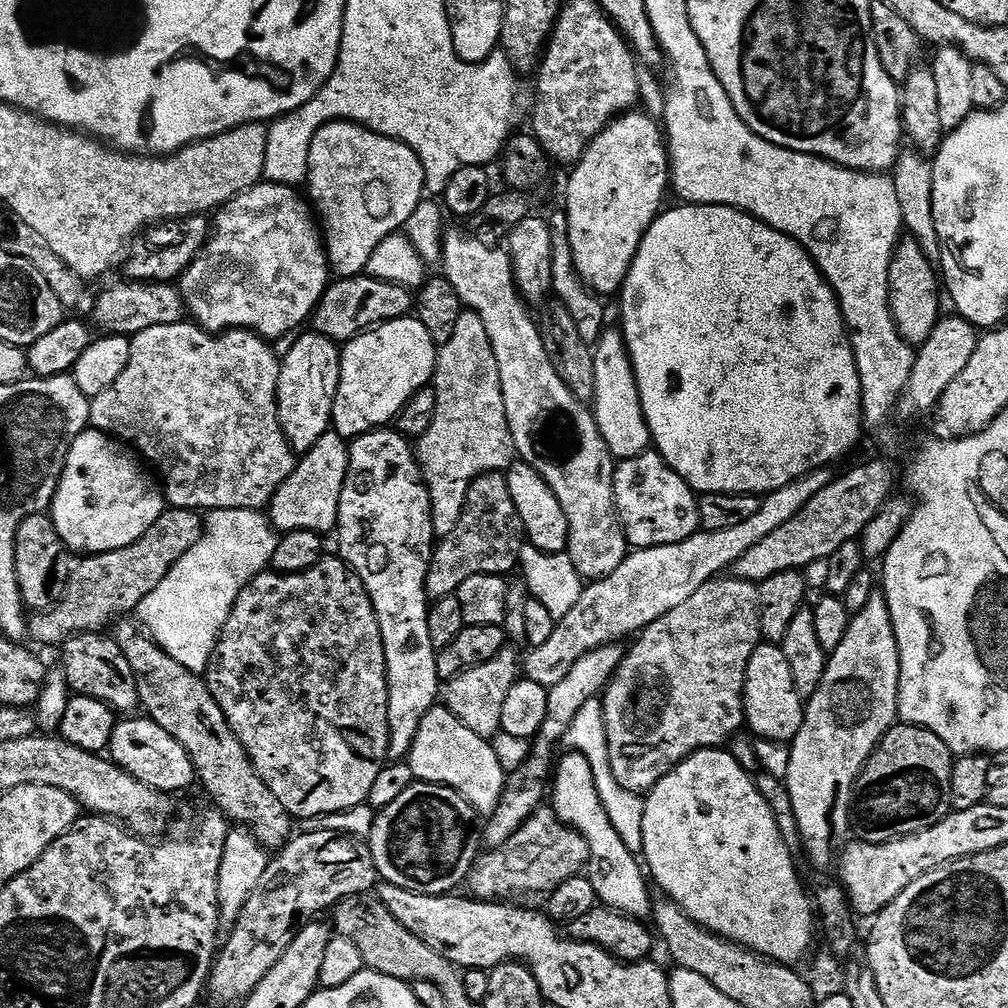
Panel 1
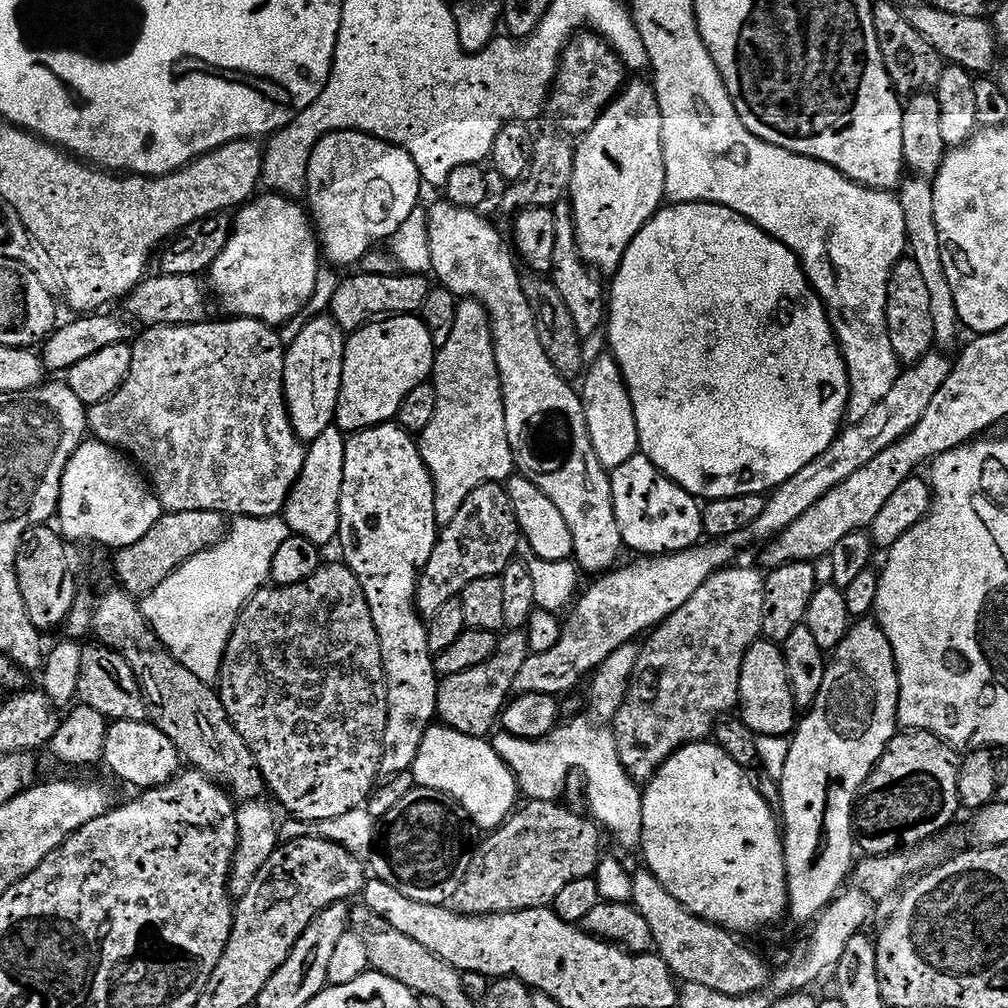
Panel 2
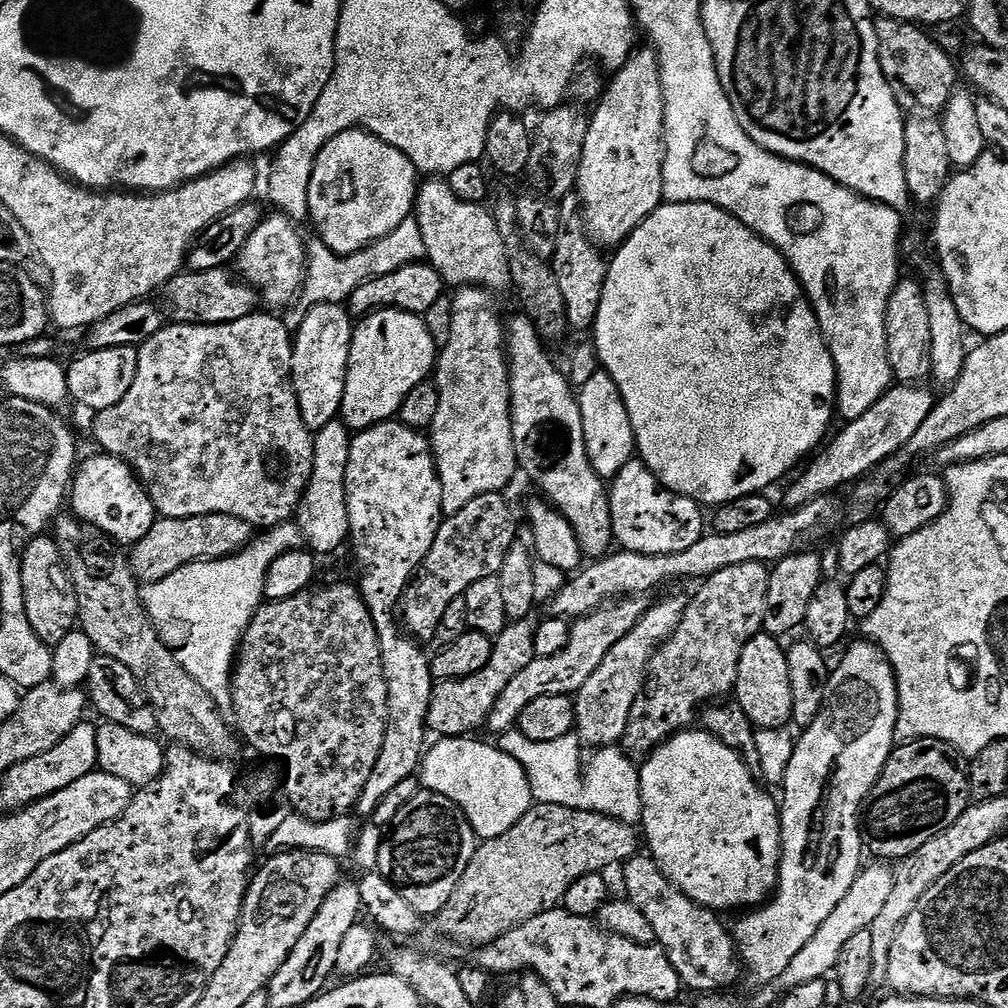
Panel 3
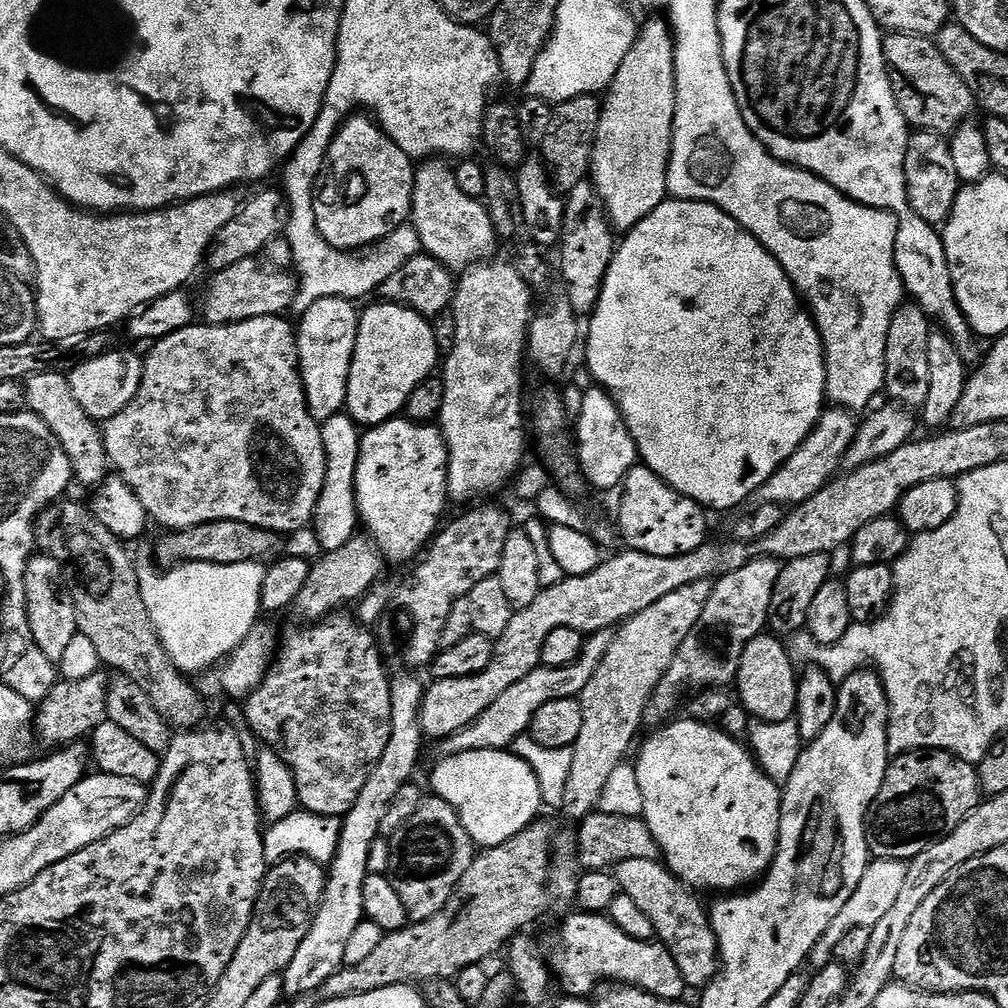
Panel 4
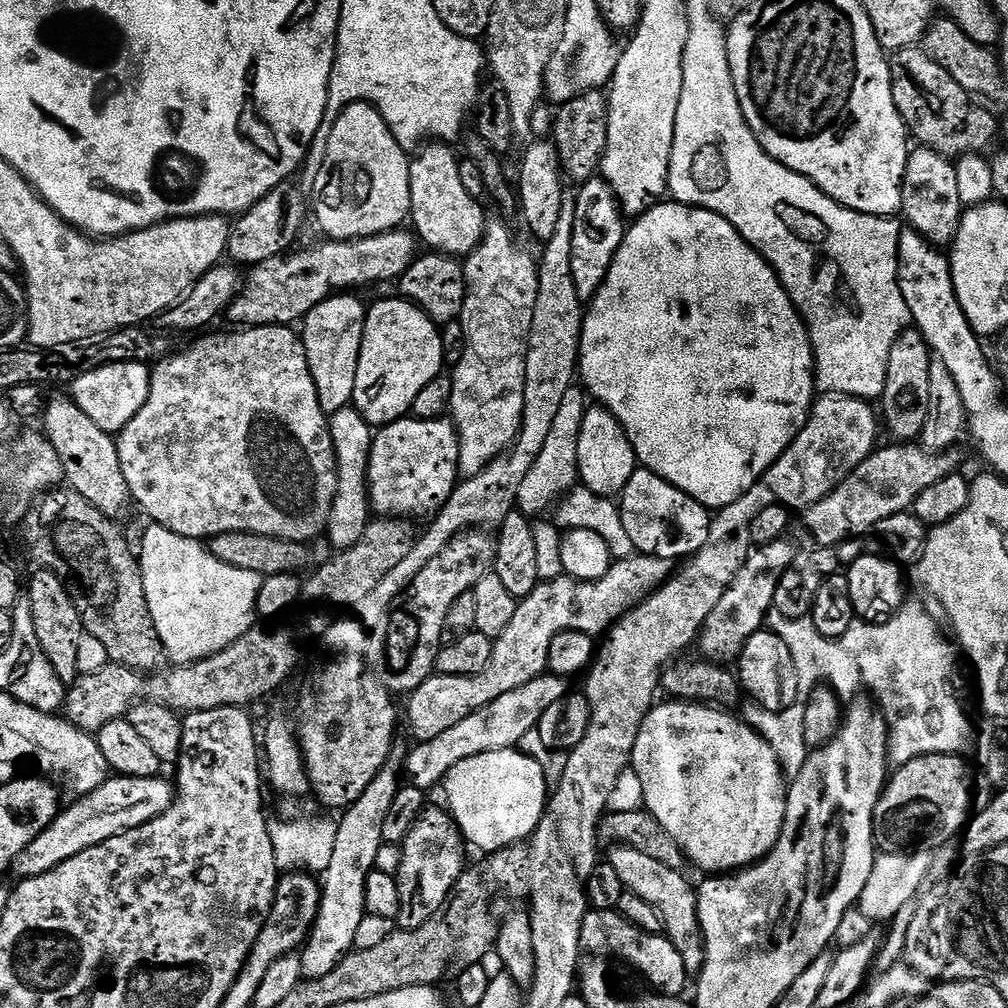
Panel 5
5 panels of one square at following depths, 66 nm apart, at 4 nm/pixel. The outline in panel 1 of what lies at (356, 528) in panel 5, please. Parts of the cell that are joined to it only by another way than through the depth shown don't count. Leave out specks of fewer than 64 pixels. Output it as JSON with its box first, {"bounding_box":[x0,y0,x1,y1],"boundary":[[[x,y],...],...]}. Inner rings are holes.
{"bounding_box":[266,430,350,534],"boundary":[[[329,430],[318,438],[318,442],[309,452],[299,457],[294,471],[274,494],[271,504],[266,509],[266,515],[272,521],[272,527],[277,533],[289,532],[319,532],[328,534],[336,527],[342,486],[346,482],[348,469],[348,450],[350,444],[334,430]]]}

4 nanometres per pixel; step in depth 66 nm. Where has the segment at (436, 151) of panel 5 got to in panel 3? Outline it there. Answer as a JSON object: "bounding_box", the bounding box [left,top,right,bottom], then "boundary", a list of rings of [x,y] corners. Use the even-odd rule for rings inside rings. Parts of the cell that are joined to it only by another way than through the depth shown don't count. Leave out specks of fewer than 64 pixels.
{"bounding_box":[414,178,508,290],"boundary":[[[428,178],[419,185],[414,205],[414,221],[420,227],[420,240],[424,243],[427,263],[432,264],[443,278],[445,285],[479,286],[489,290],[508,288],[508,255],[502,242],[502,234],[498,234],[498,226],[494,222],[491,211],[484,204],[462,202],[454,190],[450,190],[447,179]]]}

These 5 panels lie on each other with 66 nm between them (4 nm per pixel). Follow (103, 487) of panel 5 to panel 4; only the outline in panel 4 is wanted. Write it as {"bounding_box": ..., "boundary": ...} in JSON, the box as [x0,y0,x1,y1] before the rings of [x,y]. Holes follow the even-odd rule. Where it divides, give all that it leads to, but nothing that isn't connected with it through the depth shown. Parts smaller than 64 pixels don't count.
{"bounding_box":[24,372,110,489],"boundary":[[[39,372],[29,376],[24,384],[24,398],[27,407],[34,414],[38,414],[54,430],[54,438],[66,450],[66,458],[70,460],[72,475],[75,483],[85,484],[86,487],[95,489],[104,483],[110,472],[104,434],[101,425],[82,410],[78,398],[74,398],[74,390],[70,386],[67,375],[63,372]]]}

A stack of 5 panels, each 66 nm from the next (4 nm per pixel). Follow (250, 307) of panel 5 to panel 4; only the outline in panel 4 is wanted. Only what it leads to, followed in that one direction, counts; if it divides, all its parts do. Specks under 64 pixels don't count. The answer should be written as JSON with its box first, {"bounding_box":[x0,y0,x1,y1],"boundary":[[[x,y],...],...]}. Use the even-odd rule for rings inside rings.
{"bounding_box":[198,258,298,324],"boundary":[[[256,258],[234,262],[234,266],[226,266],[226,270],[211,273],[212,281],[205,286],[204,297],[198,300],[199,307],[200,304],[204,307],[203,323],[237,324],[250,318],[284,316],[291,309],[298,287],[297,277],[291,271],[260,262]]]}

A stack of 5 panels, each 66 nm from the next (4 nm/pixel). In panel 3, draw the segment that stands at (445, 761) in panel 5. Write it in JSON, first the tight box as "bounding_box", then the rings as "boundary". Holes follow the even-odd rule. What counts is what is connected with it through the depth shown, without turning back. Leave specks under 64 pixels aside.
{"bounding_box":[487,594,650,734],"boundary":[[[628,594],[623,598],[613,599],[607,604],[601,604],[588,615],[579,617],[572,624],[570,642],[566,650],[553,656],[537,656],[530,662],[530,666],[514,674],[502,698],[498,698],[494,710],[488,715],[487,731],[490,730],[493,734],[513,731],[517,727],[522,710],[526,710],[526,706],[530,706],[534,698],[544,698],[550,694],[559,696],[575,694],[586,682],[586,678],[590,678],[590,674],[598,670],[602,658],[610,654],[610,646],[614,646],[621,638],[626,638],[626,634],[630,634],[630,630],[638,626],[638,622],[650,607],[649,601],[644,600],[647,599],[643,595]]]}

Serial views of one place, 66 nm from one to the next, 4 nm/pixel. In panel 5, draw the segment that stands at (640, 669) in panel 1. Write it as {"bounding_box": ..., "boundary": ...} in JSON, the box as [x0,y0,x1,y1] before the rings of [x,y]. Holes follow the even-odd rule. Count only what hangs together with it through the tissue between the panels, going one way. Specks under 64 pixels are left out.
{"bounding_box":[698,538,798,666],"boundary":[[[788,538],[775,540],[759,545],[748,553],[742,570],[738,572],[734,582],[730,582],[726,594],[722,594],[722,602],[718,602],[714,610],[710,610],[710,618],[706,618],[706,622],[700,627],[698,649],[700,648],[699,655],[705,661],[717,666],[728,666],[739,661],[749,638],[765,627],[773,611],[774,590],[778,590],[782,574],[790,570],[798,551],[797,545],[792,545],[790,541]]]}

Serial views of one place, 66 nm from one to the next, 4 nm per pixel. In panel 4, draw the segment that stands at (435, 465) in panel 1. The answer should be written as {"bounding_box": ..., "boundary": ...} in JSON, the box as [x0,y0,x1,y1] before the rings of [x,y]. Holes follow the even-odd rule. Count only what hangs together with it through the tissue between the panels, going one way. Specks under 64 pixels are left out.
{"bounding_box":[438,259,534,501],"boundary":[[[507,259],[495,260],[463,269],[450,309],[456,323],[456,337],[454,346],[442,360],[444,397],[438,427],[444,433],[448,447],[448,494],[453,501],[468,500],[491,488],[502,487],[519,473],[525,463],[524,360],[526,364],[528,330],[534,317],[534,292],[522,274],[518,274],[515,264]]]}

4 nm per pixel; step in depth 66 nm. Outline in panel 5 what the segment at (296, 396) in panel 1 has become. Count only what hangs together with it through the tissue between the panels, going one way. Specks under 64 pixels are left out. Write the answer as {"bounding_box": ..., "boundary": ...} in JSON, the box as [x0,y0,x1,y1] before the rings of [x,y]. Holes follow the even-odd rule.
{"bounding_box":[302,294,366,414],"boundary":[[[333,294],[310,309],[302,321],[302,339],[308,369],[318,392],[320,405],[326,414],[349,407],[354,390],[354,374],[358,368],[358,354],[362,346],[366,304],[356,296]]]}

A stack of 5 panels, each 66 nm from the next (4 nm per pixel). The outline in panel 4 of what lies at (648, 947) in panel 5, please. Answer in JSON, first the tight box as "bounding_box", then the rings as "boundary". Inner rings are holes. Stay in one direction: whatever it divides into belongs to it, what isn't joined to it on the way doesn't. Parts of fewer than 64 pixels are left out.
{"bounding_box":[550,911,686,1000],"boundary":[[[573,911],[560,928],[560,937],[552,948],[550,968],[558,984],[572,998],[588,998],[601,987],[603,980],[619,982],[629,988],[640,988],[663,1000],[685,999],[686,985],[682,970],[670,958],[670,950],[656,940],[639,940],[618,928],[607,915]]]}

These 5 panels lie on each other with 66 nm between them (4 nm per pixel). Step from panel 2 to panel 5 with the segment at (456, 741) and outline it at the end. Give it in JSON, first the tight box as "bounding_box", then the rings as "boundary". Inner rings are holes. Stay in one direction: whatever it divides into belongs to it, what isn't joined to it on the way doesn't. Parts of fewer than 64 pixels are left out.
{"bounding_box":[442,748,550,854],"boundary":[[[507,748],[506,750],[494,750],[490,754],[474,754],[474,758],[466,758],[464,762],[458,762],[458,766],[454,766],[448,771],[448,777],[444,780],[442,791],[444,796],[448,799],[446,803],[447,811],[451,812],[452,819],[455,820],[457,826],[460,827],[460,834],[464,837],[469,845],[472,844],[476,848],[481,848],[484,854],[491,854],[493,852],[500,852],[504,848],[510,848],[519,845],[521,842],[527,841],[535,832],[538,822],[544,816],[544,810],[550,795],[550,780],[544,777],[544,768],[532,756],[527,756],[526,753],[520,752],[524,750],[517,750],[516,748]]]}

